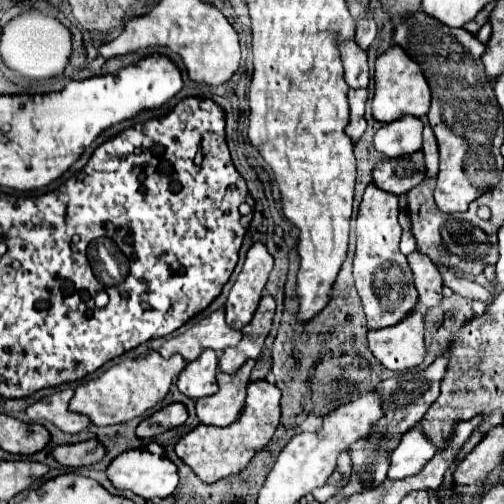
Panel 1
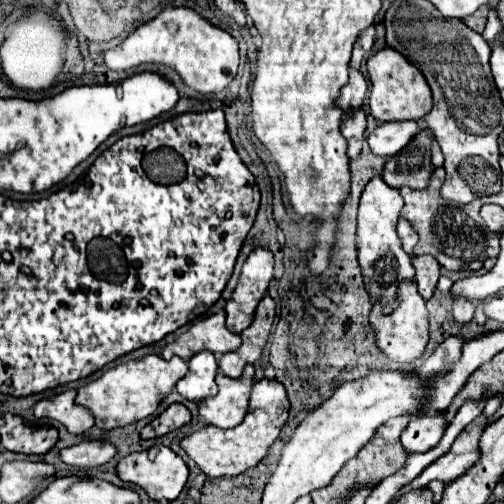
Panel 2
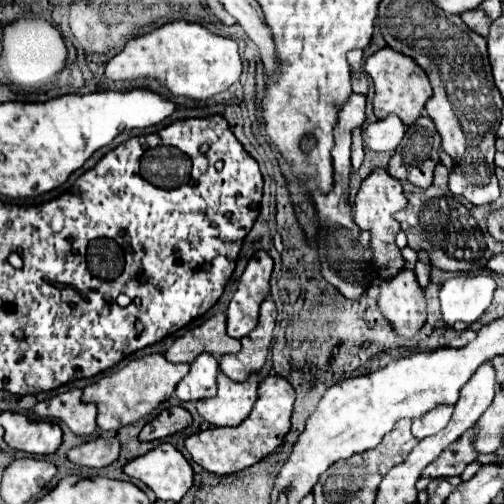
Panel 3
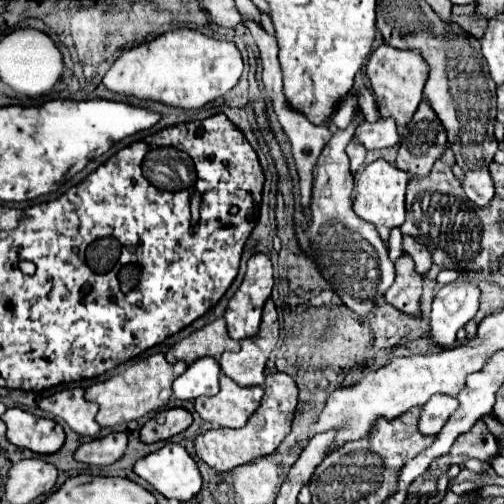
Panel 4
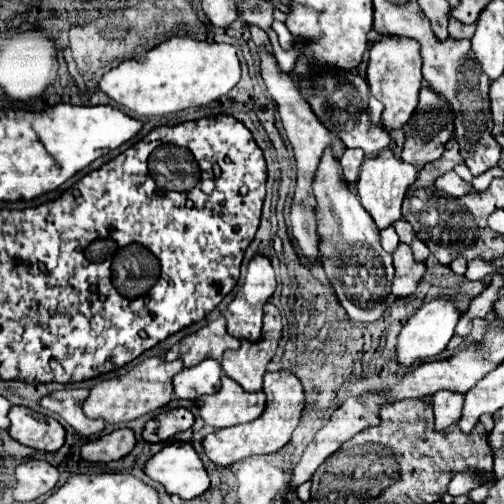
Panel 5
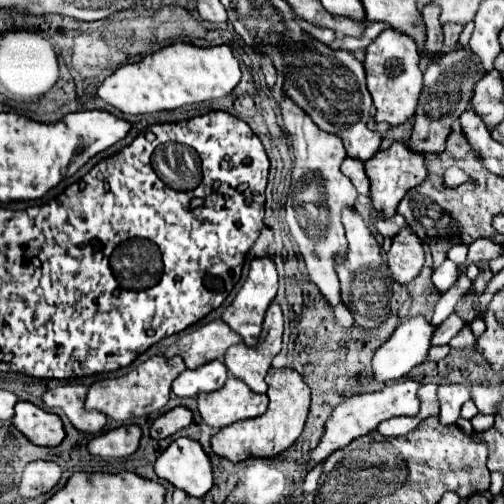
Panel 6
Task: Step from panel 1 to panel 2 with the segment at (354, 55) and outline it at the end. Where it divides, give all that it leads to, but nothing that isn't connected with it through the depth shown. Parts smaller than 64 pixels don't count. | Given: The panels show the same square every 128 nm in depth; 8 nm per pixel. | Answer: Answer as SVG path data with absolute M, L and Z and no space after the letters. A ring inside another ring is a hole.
M350 70L350 80L340 90L340 96L336 98L336 106L342 110L344 116L350 116L352 112L356 112L356 110L362 108L366 92L368 92L368 84L366 84L362 72Z

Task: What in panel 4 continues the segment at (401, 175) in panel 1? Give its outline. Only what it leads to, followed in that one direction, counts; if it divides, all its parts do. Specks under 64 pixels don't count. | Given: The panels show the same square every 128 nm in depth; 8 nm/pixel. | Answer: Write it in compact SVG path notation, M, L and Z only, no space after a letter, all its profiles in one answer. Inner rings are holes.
M422 100L414 118L402 132L396 166L414 176L426 176L432 170L432 164L444 154L446 146L444 126L430 104Z

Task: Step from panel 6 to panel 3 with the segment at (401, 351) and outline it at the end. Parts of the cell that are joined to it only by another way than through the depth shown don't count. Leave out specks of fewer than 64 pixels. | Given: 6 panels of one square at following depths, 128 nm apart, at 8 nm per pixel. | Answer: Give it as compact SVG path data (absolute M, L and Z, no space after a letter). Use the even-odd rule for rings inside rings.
M456 276L448 278L440 288L440 312L444 326L458 322L472 324L488 308L496 282L490 276Z

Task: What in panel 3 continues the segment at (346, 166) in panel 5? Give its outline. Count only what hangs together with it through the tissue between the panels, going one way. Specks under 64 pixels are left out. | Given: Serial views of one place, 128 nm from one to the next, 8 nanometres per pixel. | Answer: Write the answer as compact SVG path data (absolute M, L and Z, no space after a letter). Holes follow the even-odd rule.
M356 128L352 132L352 170L358 170L360 164L364 160L364 146L362 146L362 136L360 136L360 128Z

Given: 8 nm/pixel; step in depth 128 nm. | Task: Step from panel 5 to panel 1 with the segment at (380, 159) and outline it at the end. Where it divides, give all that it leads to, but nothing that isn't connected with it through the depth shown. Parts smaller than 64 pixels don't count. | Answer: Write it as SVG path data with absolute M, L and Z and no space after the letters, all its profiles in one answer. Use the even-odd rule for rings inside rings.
M370 184L364 192L358 218L356 218L356 256L354 256L354 280L362 298L368 328L386 328L400 322L418 302L414 278L408 268L406 256L398 250L400 224L398 224L398 196L384 192Z

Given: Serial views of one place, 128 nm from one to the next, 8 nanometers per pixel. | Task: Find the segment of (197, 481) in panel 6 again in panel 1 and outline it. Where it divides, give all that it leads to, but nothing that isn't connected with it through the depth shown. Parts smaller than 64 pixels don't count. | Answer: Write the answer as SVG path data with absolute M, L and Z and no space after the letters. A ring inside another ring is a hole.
M148 442L142 448L128 450L120 454L118 458L112 460L112 464L106 470L110 482L118 490L130 490L142 498L168 498L174 494L180 478L178 478L178 468L172 460L168 460L166 450L158 442Z

